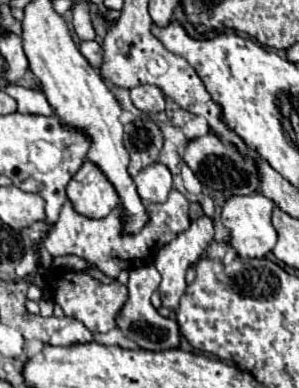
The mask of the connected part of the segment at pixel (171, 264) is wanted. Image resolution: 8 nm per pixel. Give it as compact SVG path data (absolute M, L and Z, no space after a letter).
M199 216L197 220L191 222L189 230L185 230L183 234L179 234L173 242L169 242L167 246L163 246L157 252L157 256L155 256L155 268L163 276L161 286L159 286L159 296L161 296L161 302L163 302L165 308L177 310L179 298L183 296L183 292L187 288L187 284L185 284L185 272L187 272L189 266L193 266L201 258L201 254L205 252L205 248L211 244L211 238L213 238L213 220L207 218L207 216Z

